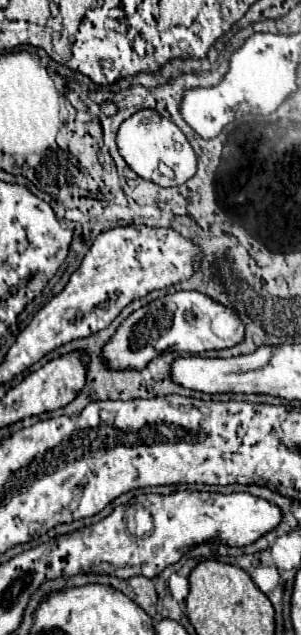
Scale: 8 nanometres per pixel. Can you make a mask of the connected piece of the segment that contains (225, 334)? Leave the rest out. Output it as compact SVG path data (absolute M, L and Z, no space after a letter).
M175 291L133 311L117 327L115 335L101 347L99 357L111 371L141 371L149 361L165 351L185 351L197 355L211 349L233 347L243 339L243 335L243 321L229 307L219 305L197 291Z

